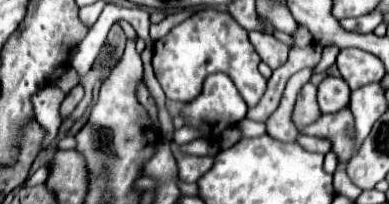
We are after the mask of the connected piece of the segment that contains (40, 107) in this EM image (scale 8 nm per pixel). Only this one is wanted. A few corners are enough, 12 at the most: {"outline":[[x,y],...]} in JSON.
{"outline":[[53,84],[33,96],[37,122],[47,148],[63,122],[65,94]]}

